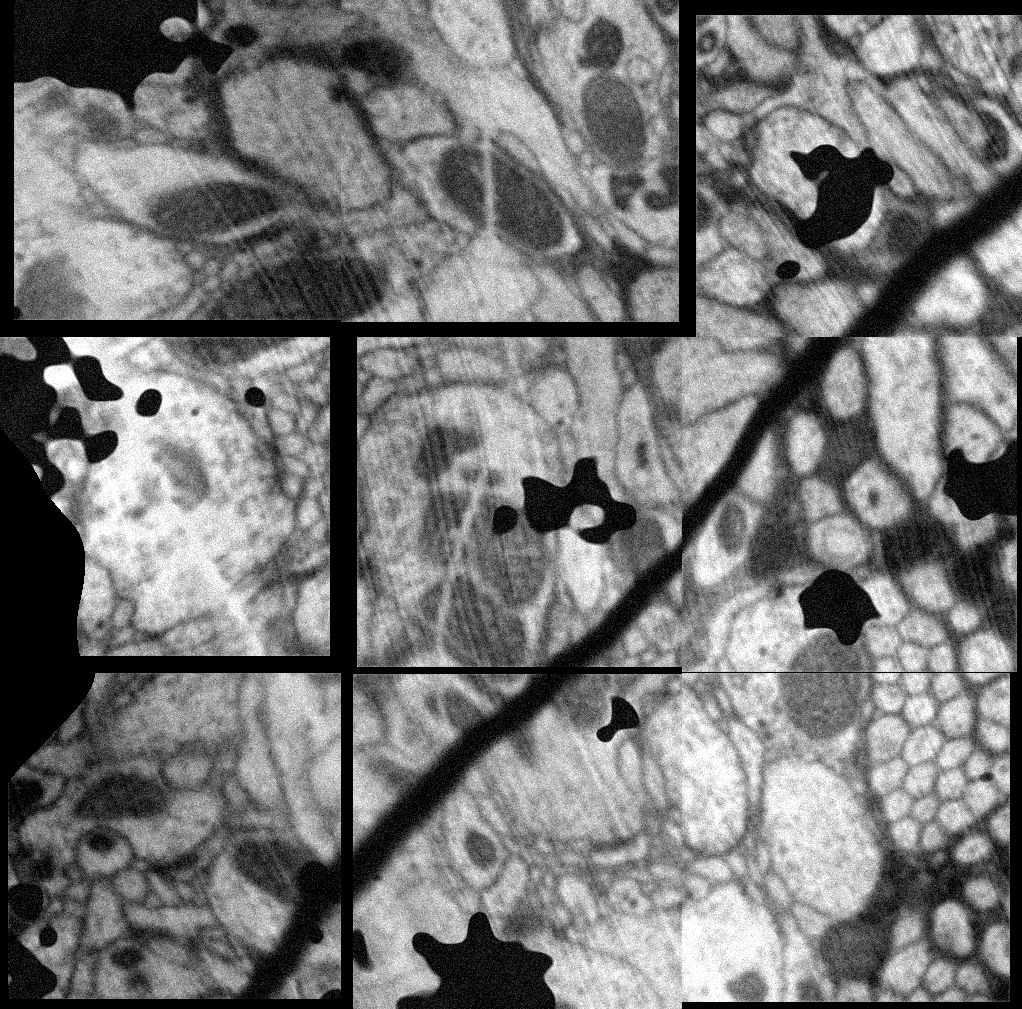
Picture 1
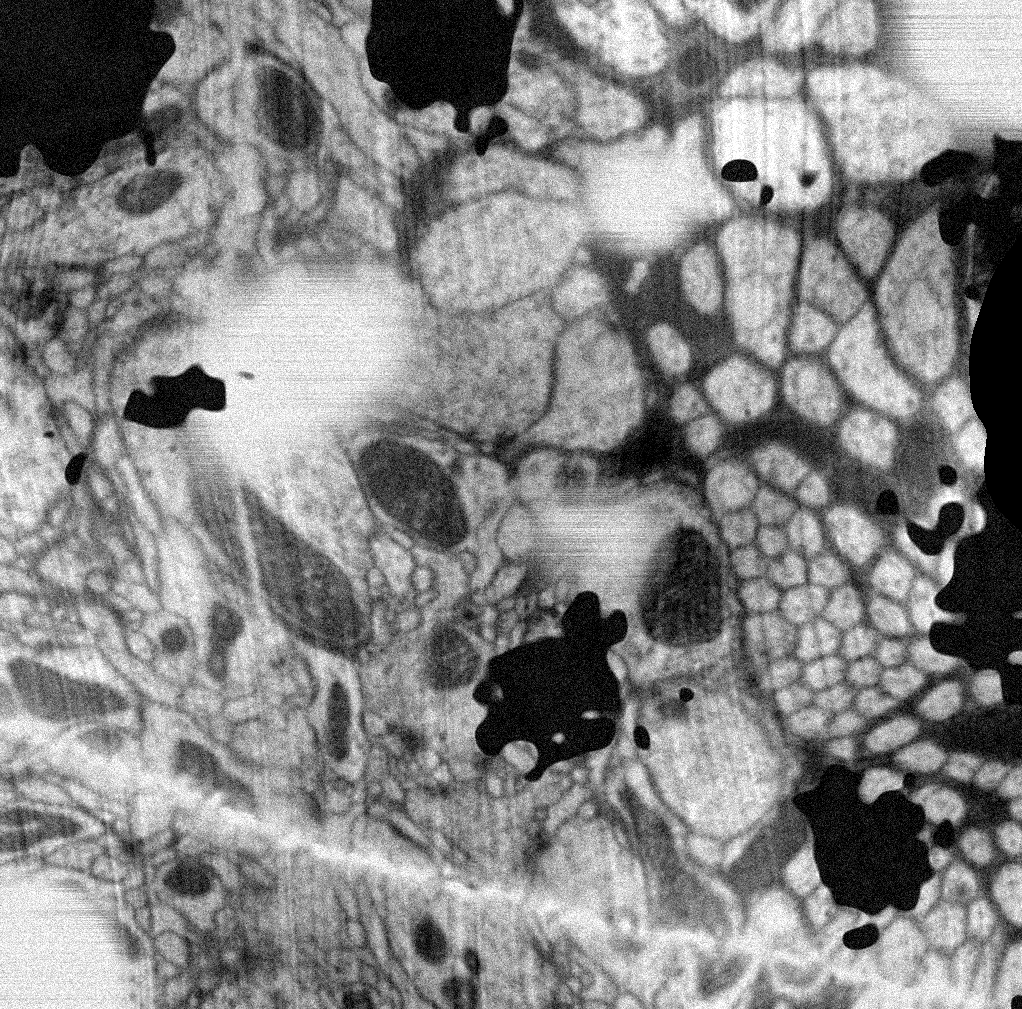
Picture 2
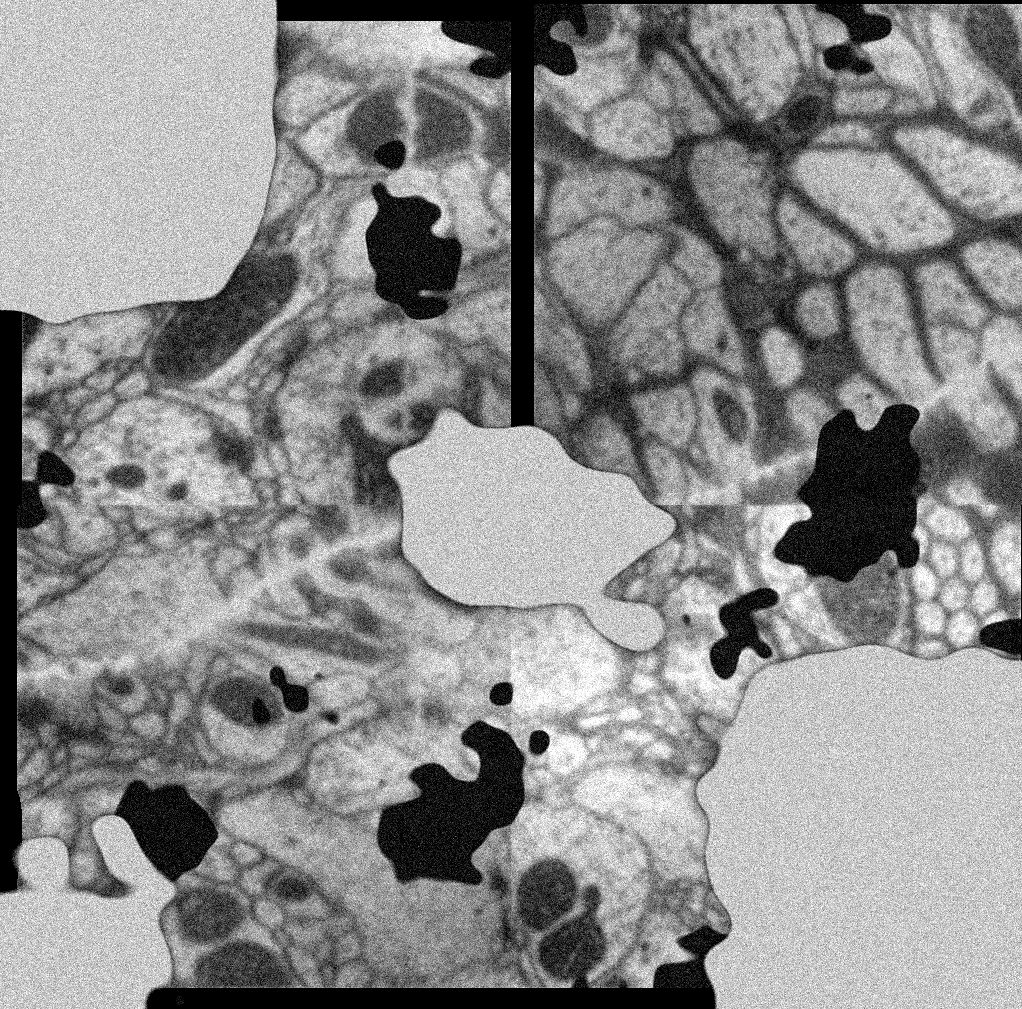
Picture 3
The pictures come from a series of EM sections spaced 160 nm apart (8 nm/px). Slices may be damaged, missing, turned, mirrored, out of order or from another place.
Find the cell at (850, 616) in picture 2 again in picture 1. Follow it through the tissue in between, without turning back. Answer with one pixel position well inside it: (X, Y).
(957, 720)

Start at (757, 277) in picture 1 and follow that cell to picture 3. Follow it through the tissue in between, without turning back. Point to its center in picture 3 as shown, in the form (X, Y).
(630, 129)

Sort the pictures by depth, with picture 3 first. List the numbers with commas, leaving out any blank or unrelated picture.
3, 1, 2

